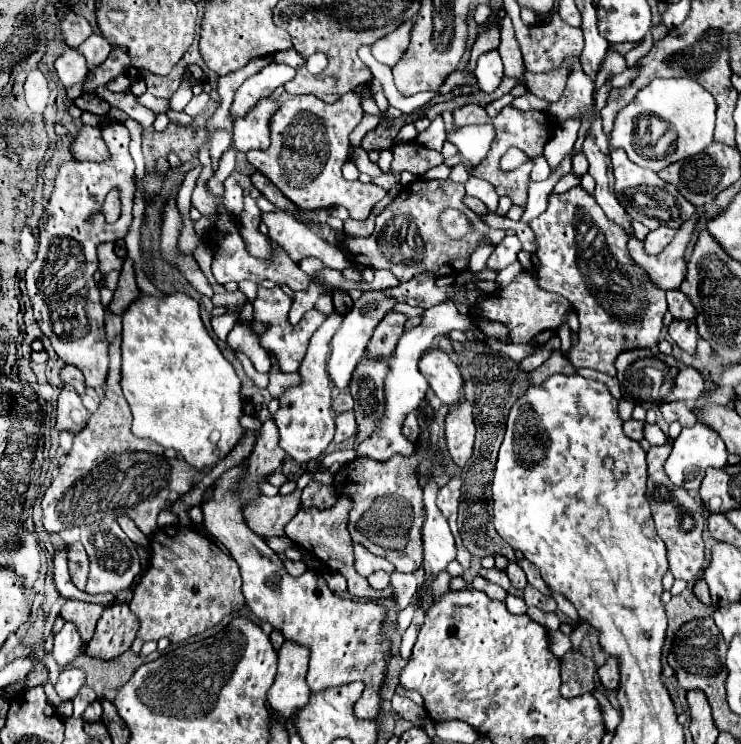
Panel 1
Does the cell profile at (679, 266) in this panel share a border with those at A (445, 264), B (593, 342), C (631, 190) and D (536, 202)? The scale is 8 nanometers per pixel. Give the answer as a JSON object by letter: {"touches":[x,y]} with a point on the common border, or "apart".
{"A":"apart","B":{"touches":[641,268]},"C":{"touches":[687,219]},"D":"apart"}

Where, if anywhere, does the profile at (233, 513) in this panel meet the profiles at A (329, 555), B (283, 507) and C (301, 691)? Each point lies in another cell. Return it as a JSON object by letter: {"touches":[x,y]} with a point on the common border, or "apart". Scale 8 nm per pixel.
{"A":{"touches":[359,598]},"B":{"touches":[249,525]},"C":{"touches":[300,643]}}

